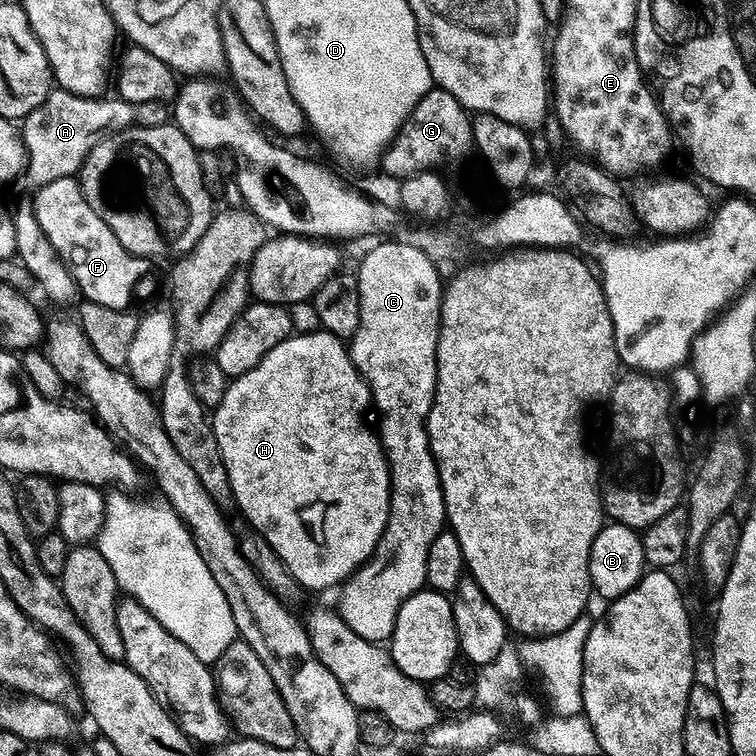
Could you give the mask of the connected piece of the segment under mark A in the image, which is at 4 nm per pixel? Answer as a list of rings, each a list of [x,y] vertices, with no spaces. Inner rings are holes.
[[[56,86],[45,101],[22,120],[26,157],[22,180],[29,184],[29,189],[41,188],[58,178],[76,176],[100,140],[137,123],[137,105],[108,95],[83,96]]]

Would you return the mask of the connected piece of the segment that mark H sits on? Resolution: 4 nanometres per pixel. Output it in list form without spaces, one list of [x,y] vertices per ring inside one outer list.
[[[301,332],[288,336],[254,370],[235,377],[229,383],[222,402],[211,413],[210,425],[214,438],[221,451],[222,462],[229,475],[230,490],[233,491],[235,507],[240,508],[239,514],[248,522],[253,532],[261,535],[273,548],[286,570],[294,577],[301,589],[332,588],[343,585],[344,581],[372,556],[376,545],[380,543],[384,527],[388,521],[390,498],[392,497],[392,479],[388,473],[388,460],[384,457],[384,448],[380,437],[375,431],[368,429],[364,421],[364,411],[372,404],[372,389],[352,361],[349,345],[332,332]]]

